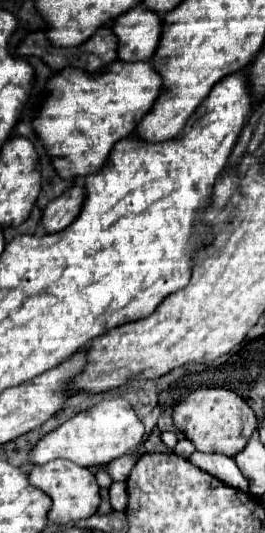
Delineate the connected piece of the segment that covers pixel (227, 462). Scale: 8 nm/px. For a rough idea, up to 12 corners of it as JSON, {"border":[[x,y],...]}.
{"border":[[194,451],[192,465],[230,487],[248,491],[234,459]]}

